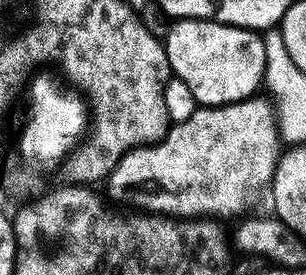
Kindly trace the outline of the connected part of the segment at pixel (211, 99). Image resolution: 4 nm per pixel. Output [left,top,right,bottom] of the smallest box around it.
[165,19,265,107]

